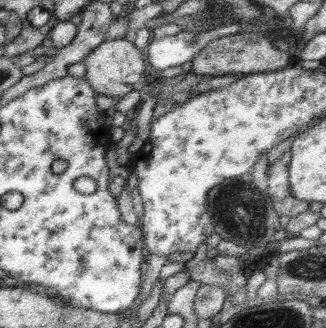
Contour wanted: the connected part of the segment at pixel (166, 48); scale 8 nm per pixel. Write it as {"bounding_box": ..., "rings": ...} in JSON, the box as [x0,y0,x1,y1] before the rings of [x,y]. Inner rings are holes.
{"bounding_box":[143,19,246,73],"rings":[[[235,19],[224,25],[213,26],[207,32],[199,32],[199,34],[180,31],[173,36],[163,36],[160,40],[150,37],[143,55],[151,67],[159,73],[167,68],[190,62],[197,52],[205,49],[207,44],[216,39],[237,37],[240,26],[246,25]]]}

